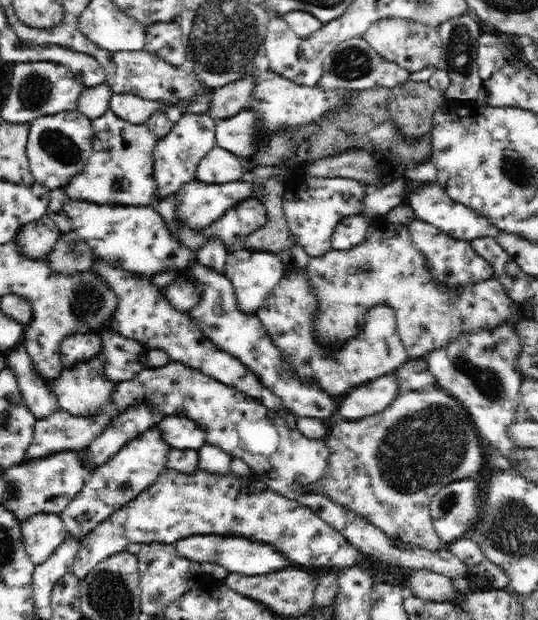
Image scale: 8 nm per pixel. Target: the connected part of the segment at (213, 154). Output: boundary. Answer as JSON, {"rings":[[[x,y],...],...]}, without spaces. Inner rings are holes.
{"rings":[[[216,144],[201,160],[196,180],[207,184],[241,181],[249,166],[240,157]]]}

